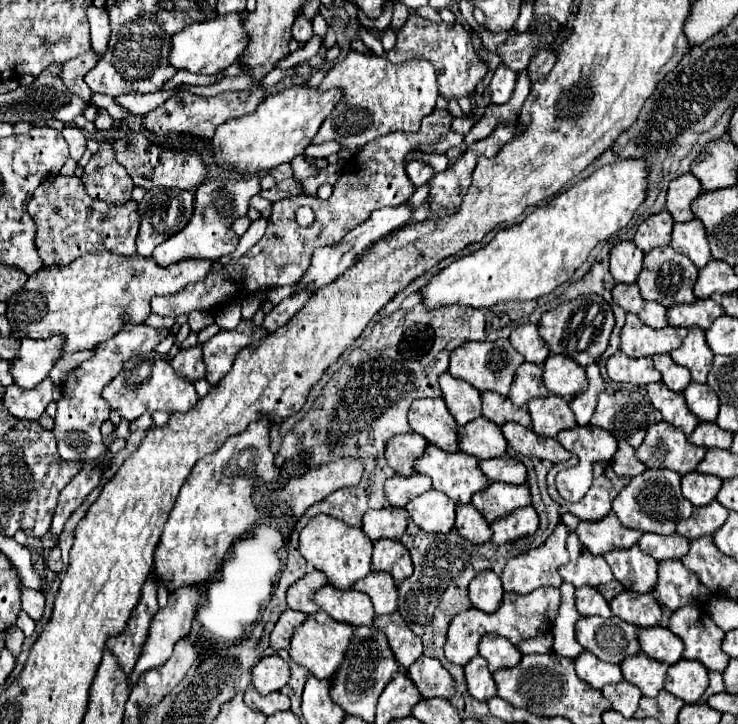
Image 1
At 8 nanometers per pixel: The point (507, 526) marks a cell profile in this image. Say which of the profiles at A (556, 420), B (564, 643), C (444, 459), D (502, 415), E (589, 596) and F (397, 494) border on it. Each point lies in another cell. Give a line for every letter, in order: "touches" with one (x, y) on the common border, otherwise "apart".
A: apart
B: apart
C: apart
D: apart
E: apart
F: apart

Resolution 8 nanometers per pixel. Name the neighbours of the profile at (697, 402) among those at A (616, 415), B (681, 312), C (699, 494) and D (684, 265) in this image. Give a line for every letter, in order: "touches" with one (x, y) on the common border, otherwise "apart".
A: apart
B: apart
C: apart
D: apart

